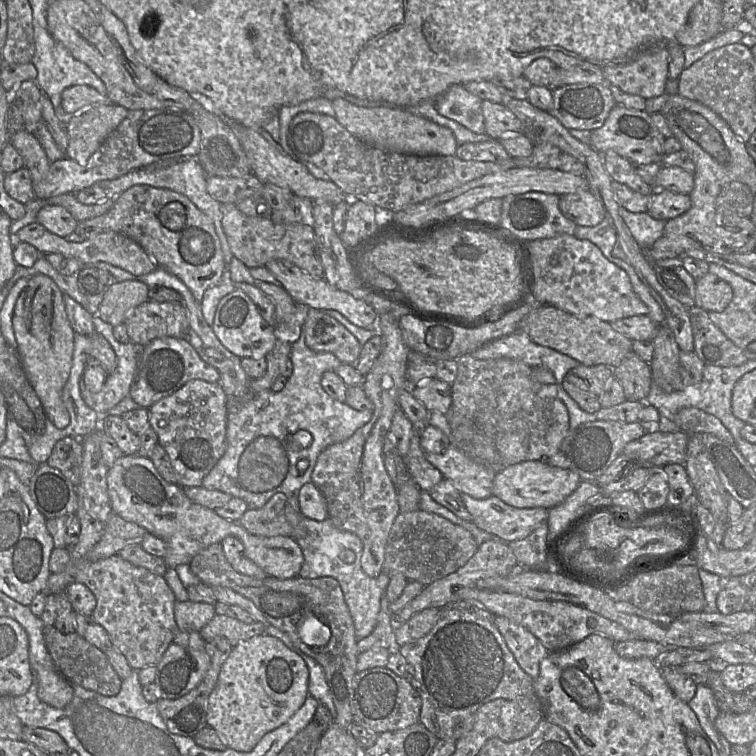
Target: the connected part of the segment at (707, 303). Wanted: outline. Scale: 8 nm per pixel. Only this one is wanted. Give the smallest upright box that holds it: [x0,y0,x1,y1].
[696,274,733,312]

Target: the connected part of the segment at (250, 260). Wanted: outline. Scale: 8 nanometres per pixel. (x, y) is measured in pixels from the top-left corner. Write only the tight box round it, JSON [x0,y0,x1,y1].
[221,203,324,278]

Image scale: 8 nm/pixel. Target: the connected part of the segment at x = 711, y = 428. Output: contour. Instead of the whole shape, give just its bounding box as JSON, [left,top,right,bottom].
[674,407,735,445]

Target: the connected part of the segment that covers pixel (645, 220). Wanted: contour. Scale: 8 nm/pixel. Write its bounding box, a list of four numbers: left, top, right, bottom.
[619,206,666,249]

